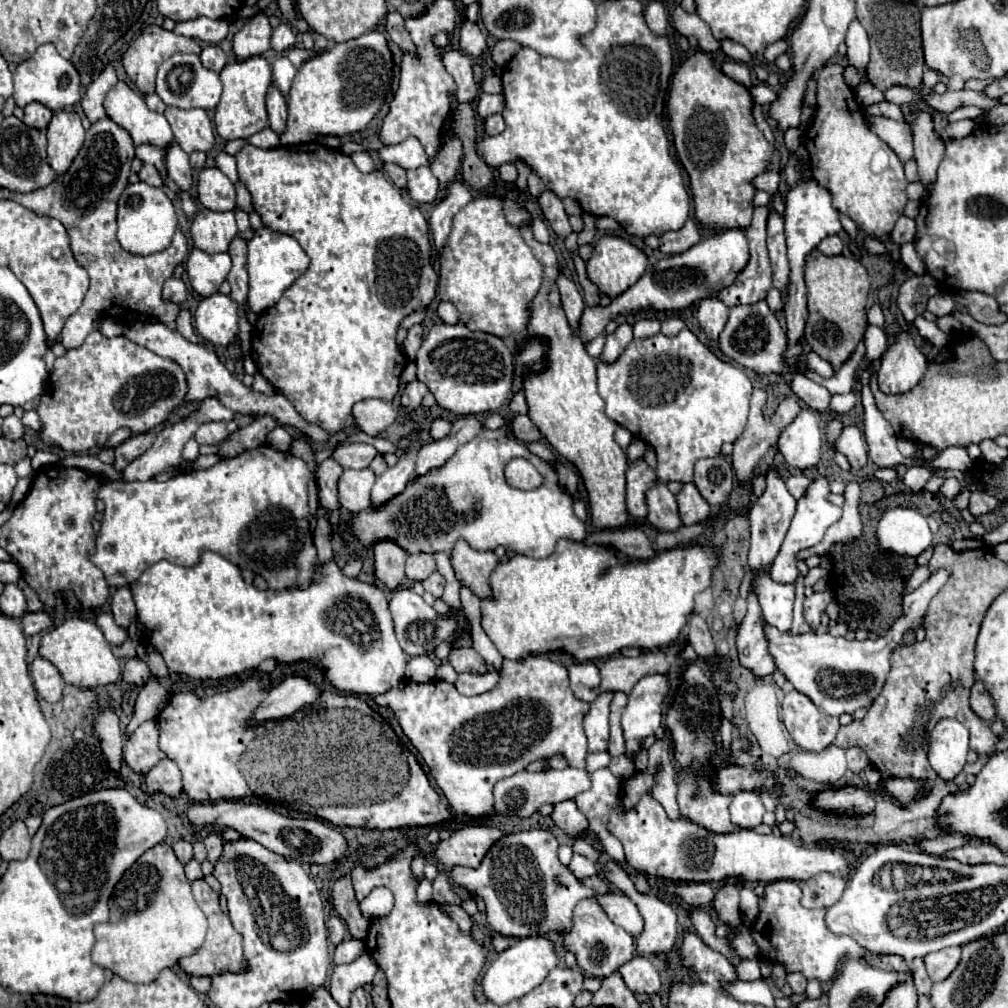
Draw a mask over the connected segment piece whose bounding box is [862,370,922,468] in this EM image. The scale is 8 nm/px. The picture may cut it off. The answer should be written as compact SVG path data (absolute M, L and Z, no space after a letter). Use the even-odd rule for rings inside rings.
M868 370L862 372L862 404L864 404L864 434L868 442L868 456L874 464L882 468L896 468L900 464L906 466L922 466L912 458L904 458L896 446L896 434L892 426L884 420L882 412L876 408L872 392L868 390Z

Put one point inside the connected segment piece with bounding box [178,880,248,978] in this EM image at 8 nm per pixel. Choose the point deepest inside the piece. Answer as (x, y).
(222, 952)

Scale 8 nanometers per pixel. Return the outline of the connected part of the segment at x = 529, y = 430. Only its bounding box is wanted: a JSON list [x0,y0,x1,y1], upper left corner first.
[512,414,542,442]

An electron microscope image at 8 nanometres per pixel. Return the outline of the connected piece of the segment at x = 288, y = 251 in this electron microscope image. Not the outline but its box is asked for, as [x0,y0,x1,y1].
[248,226,310,314]

